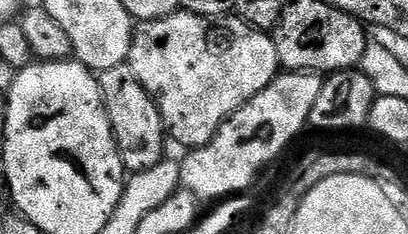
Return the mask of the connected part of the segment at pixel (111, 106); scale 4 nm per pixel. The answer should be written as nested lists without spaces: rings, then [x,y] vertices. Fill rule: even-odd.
[[[125,63],[118,67],[101,69],[98,80],[102,91],[102,103],[106,107],[106,115],[110,119],[118,155],[122,159],[125,170],[129,174],[144,172],[164,160],[166,157],[164,120],[158,111],[156,100],[146,91],[146,87],[142,87],[142,83],[138,83],[132,68]]]

